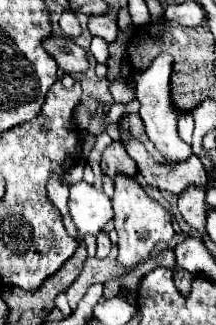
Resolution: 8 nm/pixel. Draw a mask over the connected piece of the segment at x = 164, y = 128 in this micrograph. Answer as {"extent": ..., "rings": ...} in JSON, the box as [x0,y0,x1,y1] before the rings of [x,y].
{"extent":[125,53,191,163],"rings":[[[161,53],[149,65],[149,69],[135,71],[133,67],[129,67],[129,75],[125,77],[125,85],[135,91],[135,97],[141,103],[139,115],[141,115],[141,119],[145,123],[145,131],[147,131],[149,139],[169,159],[169,163],[177,163],[177,161],[185,161],[191,155],[191,145],[183,143],[181,137],[177,135],[177,121],[179,121],[181,111],[177,111],[177,107],[173,105],[173,97],[171,97],[171,71],[173,71],[171,55]]]}

